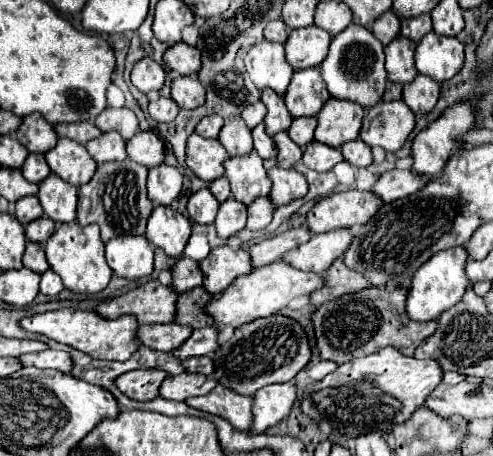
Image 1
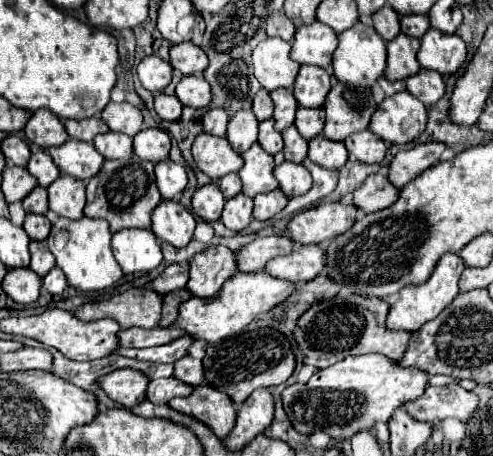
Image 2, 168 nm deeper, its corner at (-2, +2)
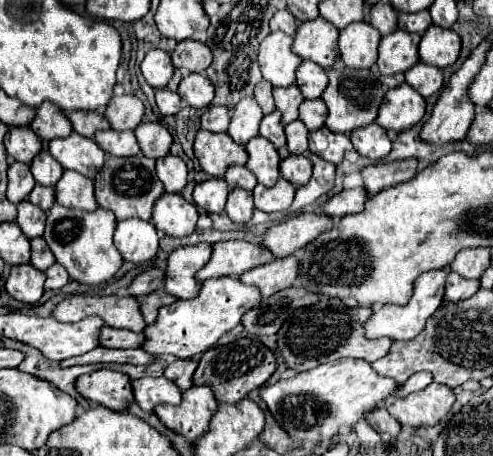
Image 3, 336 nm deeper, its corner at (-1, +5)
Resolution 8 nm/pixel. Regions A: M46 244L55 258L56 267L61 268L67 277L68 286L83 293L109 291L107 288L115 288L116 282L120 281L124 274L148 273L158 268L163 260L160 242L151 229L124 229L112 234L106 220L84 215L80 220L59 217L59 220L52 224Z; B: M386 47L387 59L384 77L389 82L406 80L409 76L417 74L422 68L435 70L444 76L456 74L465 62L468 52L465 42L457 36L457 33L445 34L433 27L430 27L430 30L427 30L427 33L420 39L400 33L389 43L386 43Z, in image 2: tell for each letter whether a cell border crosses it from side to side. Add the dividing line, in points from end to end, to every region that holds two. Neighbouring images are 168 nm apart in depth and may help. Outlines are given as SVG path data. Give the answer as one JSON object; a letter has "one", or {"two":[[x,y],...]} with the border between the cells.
{"A":{"two":[[112,234],[109,243],[110,248],[123,275]]},"B":{"two":[[420,39],[415,56],[421,68]]}}

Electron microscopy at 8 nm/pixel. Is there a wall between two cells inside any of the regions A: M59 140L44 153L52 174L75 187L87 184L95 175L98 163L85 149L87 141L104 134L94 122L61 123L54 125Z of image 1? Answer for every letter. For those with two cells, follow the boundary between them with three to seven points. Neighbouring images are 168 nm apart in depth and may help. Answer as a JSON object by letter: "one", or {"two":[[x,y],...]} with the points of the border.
{"A":{"two":[[59,137],[68,137],[84,145]]}}

